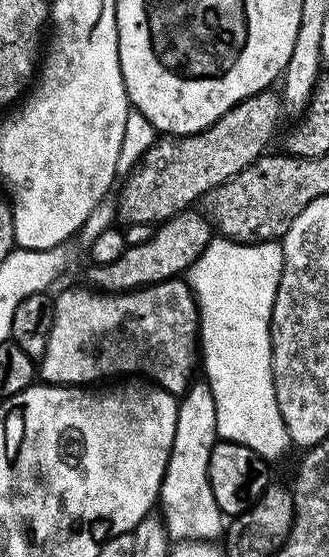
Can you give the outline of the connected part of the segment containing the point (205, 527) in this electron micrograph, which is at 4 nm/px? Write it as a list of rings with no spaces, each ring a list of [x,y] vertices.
[[[195,380],[178,404],[176,436],[159,494],[158,506],[171,541],[215,541],[223,535],[224,515],[216,504],[207,474],[210,454],[217,441],[216,400],[212,400],[212,388],[205,380]]]

